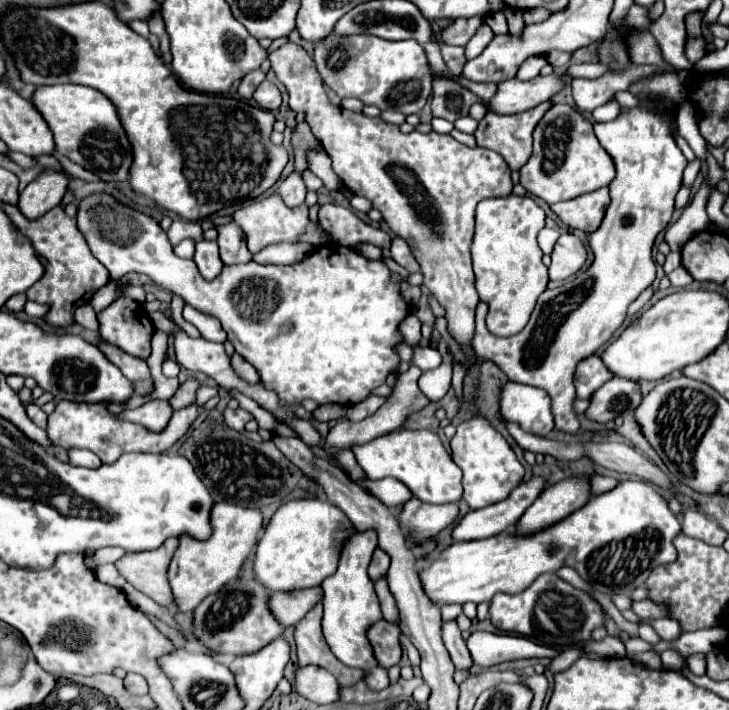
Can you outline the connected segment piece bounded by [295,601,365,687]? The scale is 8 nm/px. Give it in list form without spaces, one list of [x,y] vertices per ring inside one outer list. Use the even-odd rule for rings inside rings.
[[[319,601],[297,625],[295,625],[295,645],[299,665],[319,665],[327,669],[341,687],[351,687],[365,677],[363,669],[343,665],[329,649],[321,633],[321,611],[323,603]]]

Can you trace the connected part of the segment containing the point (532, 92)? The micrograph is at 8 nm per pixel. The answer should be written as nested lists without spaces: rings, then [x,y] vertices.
[[[559,75],[535,77],[531,81],[509,79],[497,85],[497,93],[487,101],[487,109],[495,113],[521,113],[523,109],[531,109],[547,99],[551,99],[563,87]]]

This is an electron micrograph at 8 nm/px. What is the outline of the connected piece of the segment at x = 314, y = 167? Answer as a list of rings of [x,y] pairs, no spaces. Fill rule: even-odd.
[[[313,149],[311,153],[309,153],[309,169],[325,183],[325,187],[327,189],[339,189],[339,185],[341,185],[341,181],[339,181],[339,177],[335,175],[335,171],[333,171],[333,167],[331,167],[331,159],[325,151],[321,149]]]

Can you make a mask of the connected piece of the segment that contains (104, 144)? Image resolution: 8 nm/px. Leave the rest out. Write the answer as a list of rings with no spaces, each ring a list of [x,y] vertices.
[[[43,85],[35,87],[31,99],[35,109],[53,131],[55,149],[73,163],[99,175],[103,181],[127,181],[131,167],[131,147],[119,123],[117,111],[103,93],[85,85]]]

